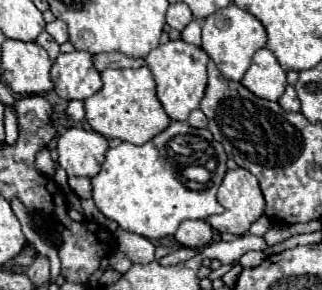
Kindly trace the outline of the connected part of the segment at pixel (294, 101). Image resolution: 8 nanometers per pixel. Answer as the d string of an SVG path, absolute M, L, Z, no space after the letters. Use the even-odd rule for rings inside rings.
M287 85L285 93L281 95L279 99L279 105L285 109L285 111L299 111L299 99L297 99L297 93L291 85Z

